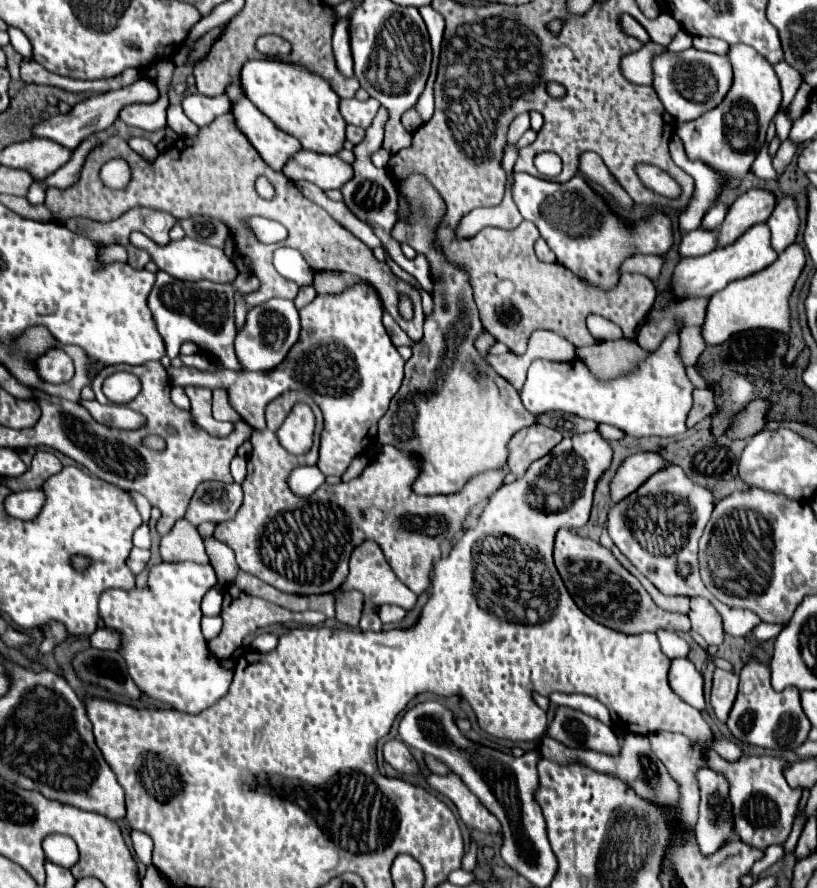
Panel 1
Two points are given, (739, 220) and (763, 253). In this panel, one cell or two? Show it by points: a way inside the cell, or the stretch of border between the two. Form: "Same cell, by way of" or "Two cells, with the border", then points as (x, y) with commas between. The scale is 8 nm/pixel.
Two cells, with the border (718, 247), (732, 244), (751, 226), (767, 223)

